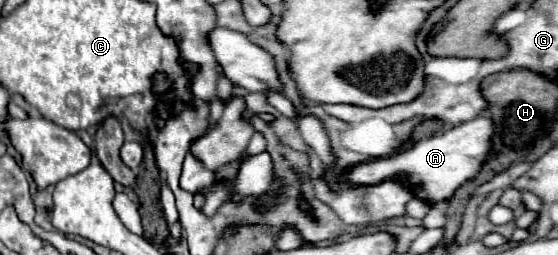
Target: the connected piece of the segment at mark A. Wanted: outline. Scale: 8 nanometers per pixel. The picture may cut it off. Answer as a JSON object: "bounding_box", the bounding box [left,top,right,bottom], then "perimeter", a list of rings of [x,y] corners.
{"bounding_box":[346,116,494,206],"perimeter":[[[478,116],[446,132],[424,138],[412,144],[408,150],[398,152],[394,156],[356,164],[346,172],[346,180],[352,186],[372,186],[372,184],[380,184],[382,180],[394,178],[396,174],[406,174],[414,198],[432,206],[442,200],[448,200],[456,188],[460,188],[464,182],[472,180],[480,172],[484,160],[492,152],[492,134],[494,134],[492,120],[488,116]]]}

